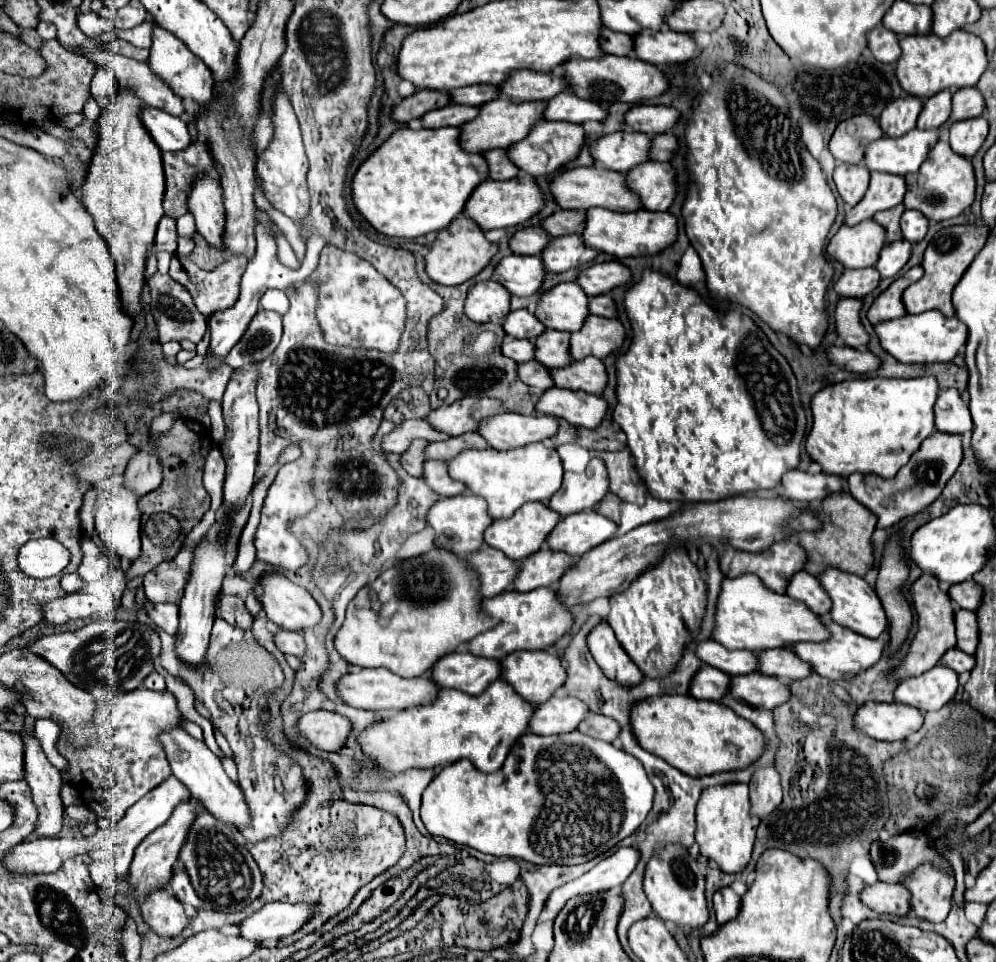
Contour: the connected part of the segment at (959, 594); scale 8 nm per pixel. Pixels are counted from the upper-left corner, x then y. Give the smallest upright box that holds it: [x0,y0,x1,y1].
[948,580,980,610]

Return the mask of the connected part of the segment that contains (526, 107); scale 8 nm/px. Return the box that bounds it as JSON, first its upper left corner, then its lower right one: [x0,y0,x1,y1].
[460,98,544,154]

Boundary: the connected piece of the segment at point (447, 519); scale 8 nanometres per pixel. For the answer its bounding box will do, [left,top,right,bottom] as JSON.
[426,494,492,556]

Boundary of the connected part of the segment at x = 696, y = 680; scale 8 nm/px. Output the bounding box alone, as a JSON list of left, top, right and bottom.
[690,666,730,702]

